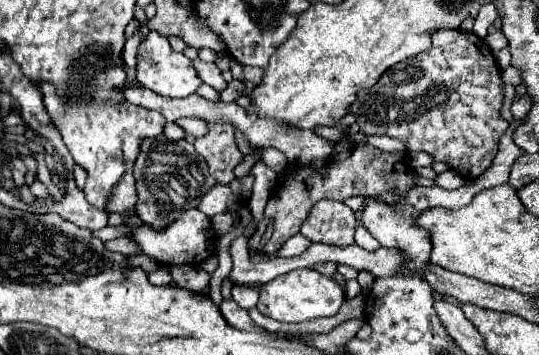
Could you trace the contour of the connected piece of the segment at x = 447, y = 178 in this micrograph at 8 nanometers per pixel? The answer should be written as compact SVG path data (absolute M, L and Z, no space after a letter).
M445 170L445 172L441 172L441 174L435 176L435 184L441 186L441 188L453 190L453 188L463 186L463 178L457 172L453 172L453 170Z

